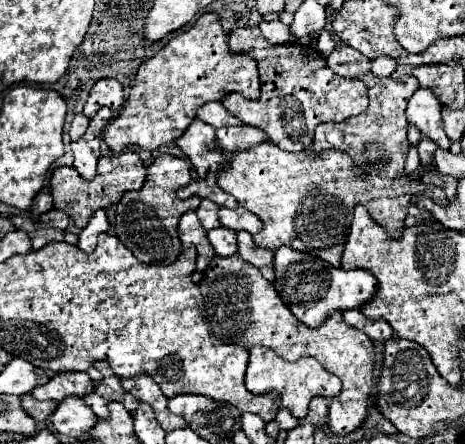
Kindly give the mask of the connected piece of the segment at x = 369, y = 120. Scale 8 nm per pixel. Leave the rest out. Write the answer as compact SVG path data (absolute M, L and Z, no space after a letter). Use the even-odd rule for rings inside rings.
M336 42L334 56L328 58L328 64L334 68L340 76L360 78L368 86L370 106L366 112L352 116L338 124L320 124L316 128L314 146L312 150L318 154L322 150L342 150L348 152L356 166L362 166L368 174L380 174L386 178L400 178L404 174L404 160L408 152L408 138L406 138L406 104L412 92L418 88L416 78L412 74L406 76L406 82L394 80L394 78L378 78L370 72L370 60L364 58L358 50L352 50L352 46L346 46L344 42ZM348 148L348 150L346 150Z

